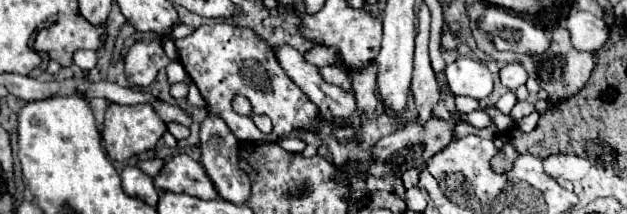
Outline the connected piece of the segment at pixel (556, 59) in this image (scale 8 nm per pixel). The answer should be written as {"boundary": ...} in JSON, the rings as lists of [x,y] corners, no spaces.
{"boundary":[[[556,28],[552,32],[552,46],[544,54],[540,54],[540,56],[512,54],[510,58],[520,62],[526,68],[528,76],[534,78],[540,84],[540,88],[544,88],[548,92],[552,104],[558,104],[558,102],[564,102],[566,98],[576,96],[586,86],[586,82],[590,80],[592,70],[594,70],[594,56],[590,52],[576,50],[570,42],[570,32],[566,28]]]}

